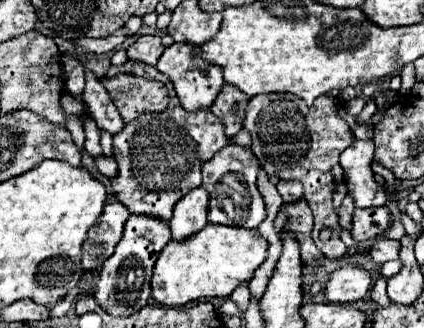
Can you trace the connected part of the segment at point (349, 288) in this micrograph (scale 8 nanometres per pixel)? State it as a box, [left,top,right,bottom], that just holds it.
[325,264,371,302]

